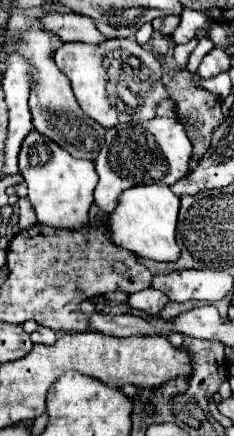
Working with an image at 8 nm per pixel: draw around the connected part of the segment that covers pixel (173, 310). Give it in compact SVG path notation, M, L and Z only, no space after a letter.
M186 301L184 303L176 303L176 302L168 302L166 306L164 306L164 310L158 314L160 318L164 318L164 320L172 320L172 318L176 318L178 314L184 314L184 312L188 312L190 310L191 306L203 306L205 305L205 302L195 302L195 301Z

